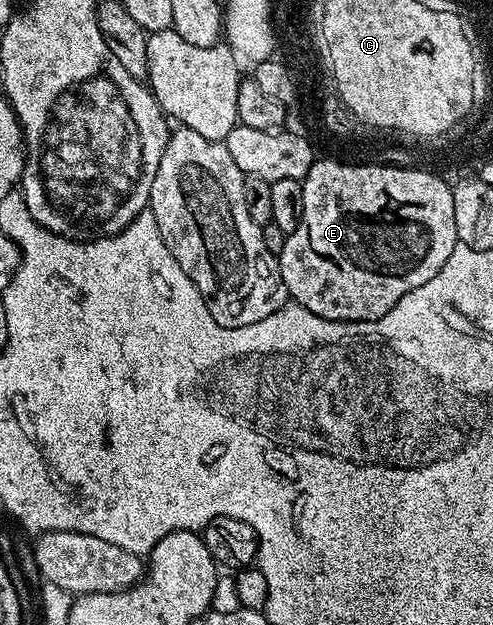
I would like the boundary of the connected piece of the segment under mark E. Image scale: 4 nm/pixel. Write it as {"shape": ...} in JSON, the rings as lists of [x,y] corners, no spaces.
{"shape":[[[314,160],[311,171],[307,171],[303,187],[303,215],[299,219],[299,227],[291,231],[283,243],[283,251],[279,256],[283,283],[287,287],[290,298],[307,311],[319,315],[328,321],[377,321],[387,316],[391,307],[403,299],[415,287],[423,287],[434,275],[439,275],[443,263],[447,263],[451,251],[459,244],[455,231],[455,199],[453,185],[443,178],[436,177],[435,172],[416,168],[398,167],[396,165],[350,163],[344,165],[341,161]]]}

